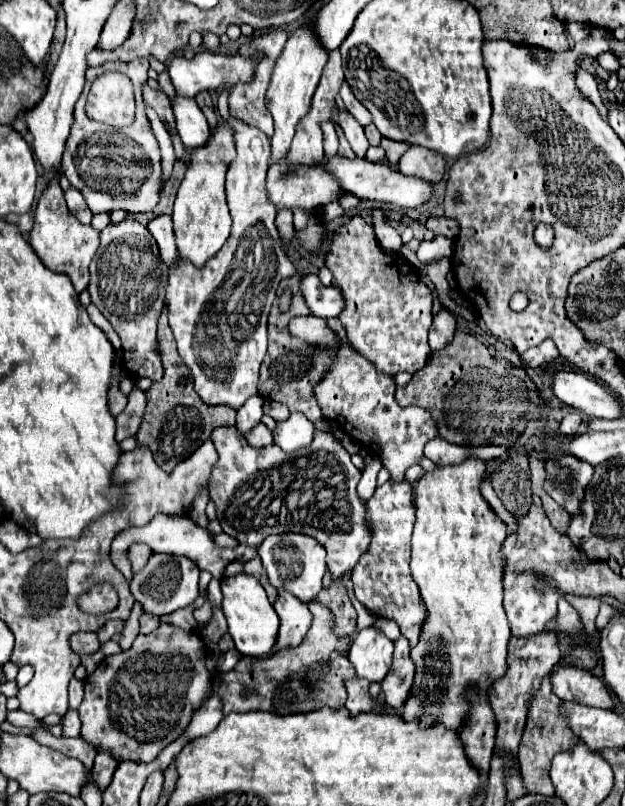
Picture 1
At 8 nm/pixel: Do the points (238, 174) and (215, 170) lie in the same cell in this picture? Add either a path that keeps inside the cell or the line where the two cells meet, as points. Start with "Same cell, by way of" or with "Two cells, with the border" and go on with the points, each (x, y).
Two cells, with the border (219, 252), (229, 239), (232, 230), (232, 218), (226, 199), (226, 173), (231, 162), (235, 161), (237, 151), (234, 130), (229, 122), (230, 117)

